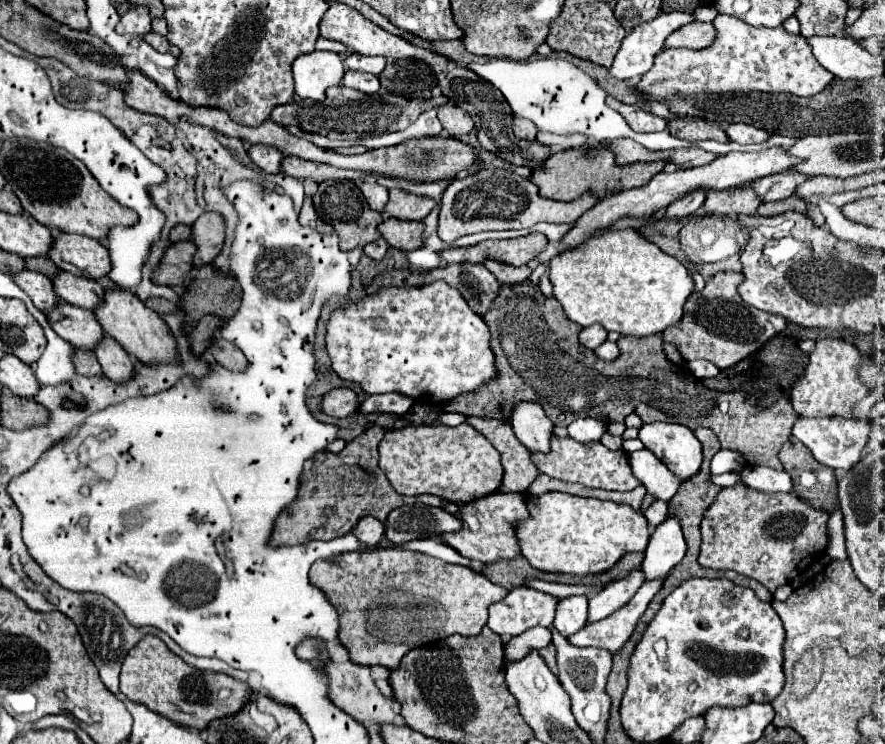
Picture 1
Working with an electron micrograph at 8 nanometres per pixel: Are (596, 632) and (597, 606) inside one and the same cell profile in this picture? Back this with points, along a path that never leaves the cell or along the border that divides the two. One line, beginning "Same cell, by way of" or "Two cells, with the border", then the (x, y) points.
Two cells, with the border (587, 624), (605, 619), (608, 615), (621, 609), (636, 594), (636, 591), (645, 580)

